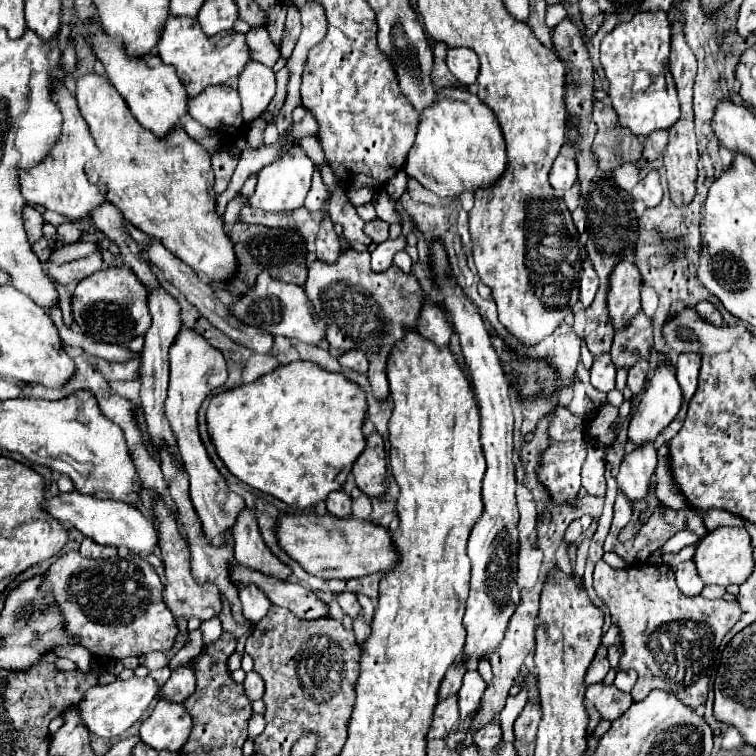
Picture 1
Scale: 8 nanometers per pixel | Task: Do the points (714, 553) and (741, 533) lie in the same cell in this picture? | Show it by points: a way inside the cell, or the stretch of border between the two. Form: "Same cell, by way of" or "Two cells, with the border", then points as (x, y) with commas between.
Same cell, by way of (728, 544)

